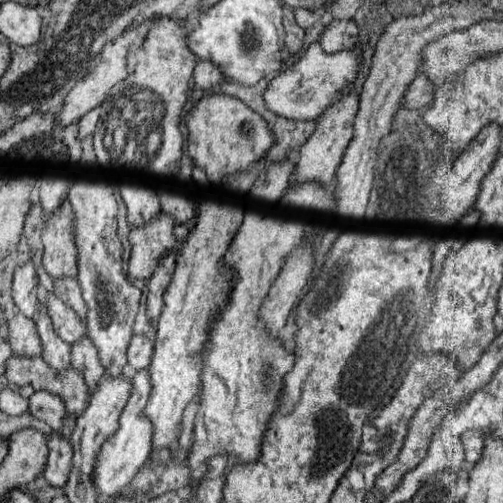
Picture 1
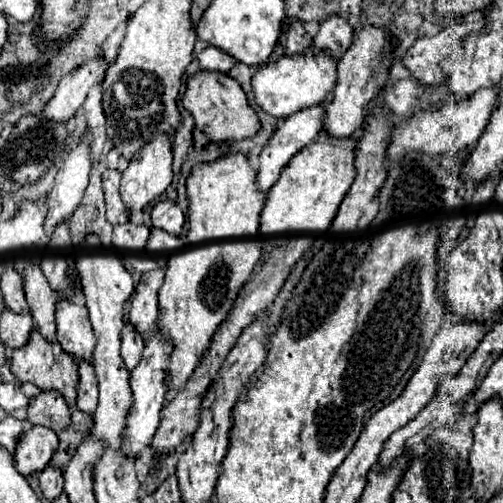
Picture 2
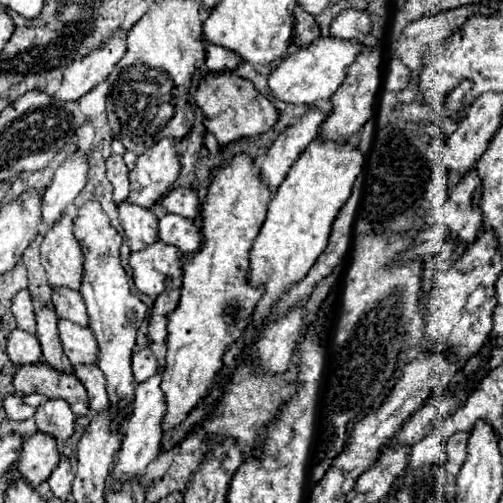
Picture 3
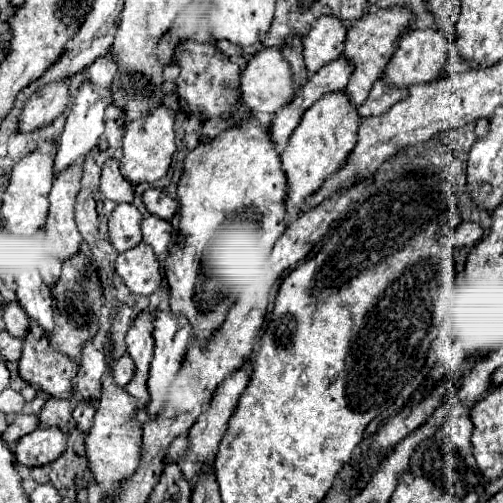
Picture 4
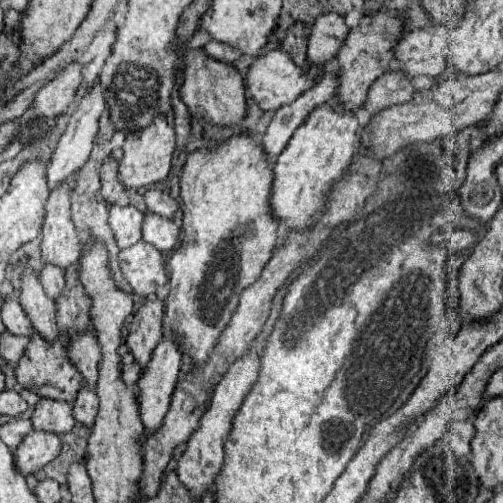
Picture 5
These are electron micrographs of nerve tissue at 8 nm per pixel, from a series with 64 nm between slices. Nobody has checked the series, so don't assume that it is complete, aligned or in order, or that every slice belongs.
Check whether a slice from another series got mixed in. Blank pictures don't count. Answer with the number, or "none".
none

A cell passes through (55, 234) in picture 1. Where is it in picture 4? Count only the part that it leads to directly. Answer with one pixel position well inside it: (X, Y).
(63, 238)

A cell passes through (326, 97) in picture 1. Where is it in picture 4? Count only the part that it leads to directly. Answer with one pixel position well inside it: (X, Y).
(266, 85)

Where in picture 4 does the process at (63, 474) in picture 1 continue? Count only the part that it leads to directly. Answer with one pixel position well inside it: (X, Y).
(44, 500)

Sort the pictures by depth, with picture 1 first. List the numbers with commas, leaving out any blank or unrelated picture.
1, 3, 2, 5, 4

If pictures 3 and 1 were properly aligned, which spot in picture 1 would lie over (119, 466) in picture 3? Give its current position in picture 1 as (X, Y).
(114, 457)

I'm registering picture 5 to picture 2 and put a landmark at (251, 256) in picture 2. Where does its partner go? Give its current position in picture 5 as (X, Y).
(253, 271)

